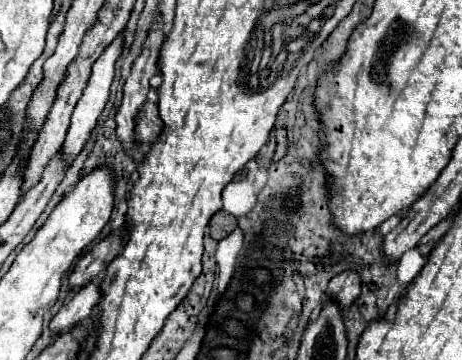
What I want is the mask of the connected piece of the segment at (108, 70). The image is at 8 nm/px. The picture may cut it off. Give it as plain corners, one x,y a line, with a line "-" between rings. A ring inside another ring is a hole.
119,34
119,36
107,46
107,50
97,58
97,62
93,64
93,72
91,72
91,78
89,78
89,84
87,84
87,88
85,88
81,100
79,100
77,106
75,106
75,112
73,112
73,116
71,116
71,126
69,126
67,136
65,136
65,142
63,142
63,152
65,152
67,164
71,164
71,162
77,158
77,154
83,150
83,146
85,146
85,142
87,142
91,130
93,130
93,126
97,124
97,118
99,118
101,110
105,108
105,104
107,104
107,100
109,100
109,88
111,88
111,82
113,82
113,76
115,76
115,60
117,60
119,54
123,52
123,42
121,42
121,40
123,40
123,34

